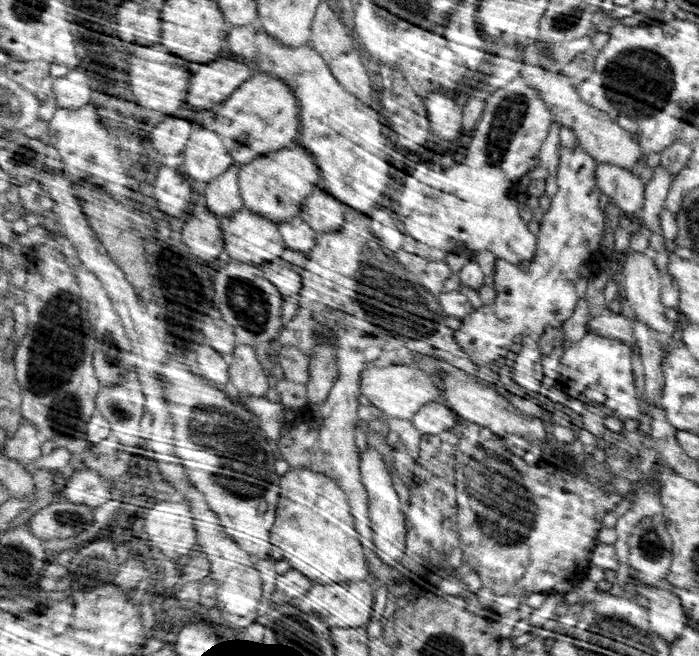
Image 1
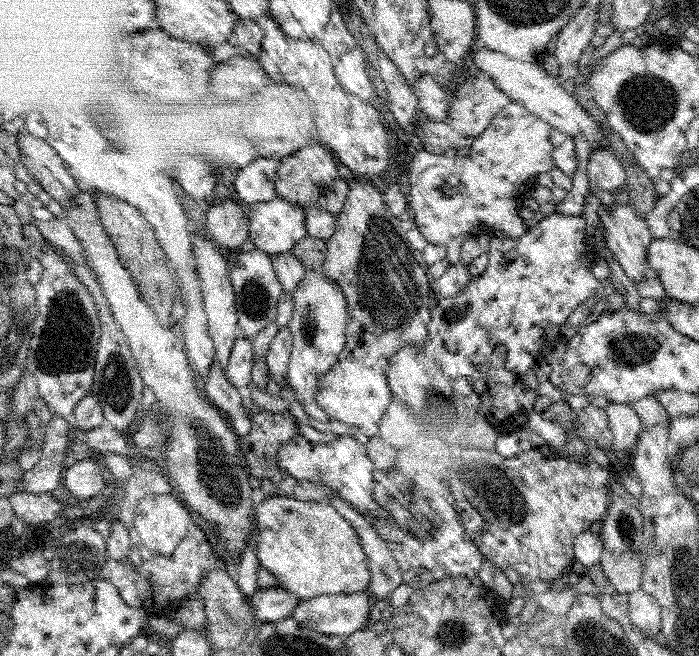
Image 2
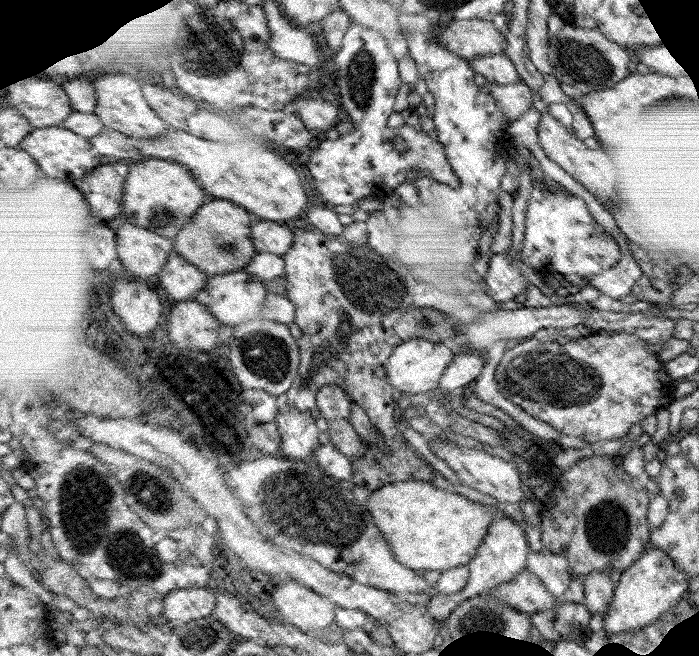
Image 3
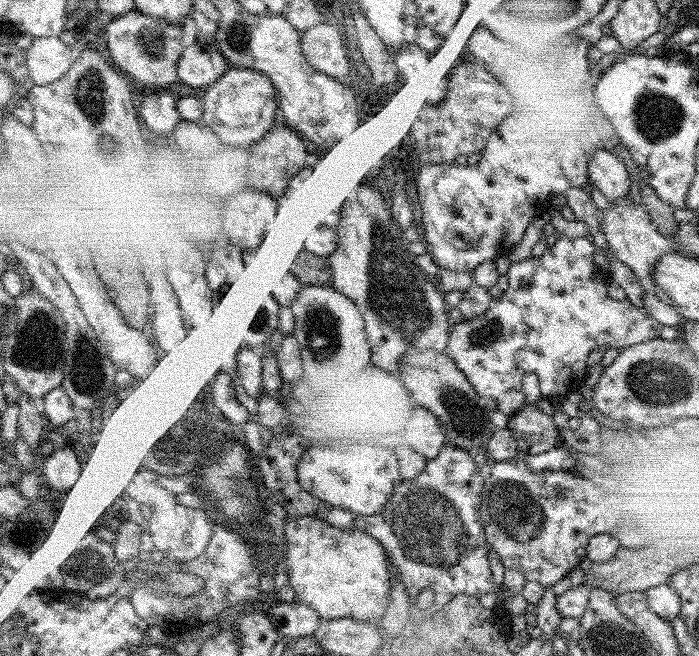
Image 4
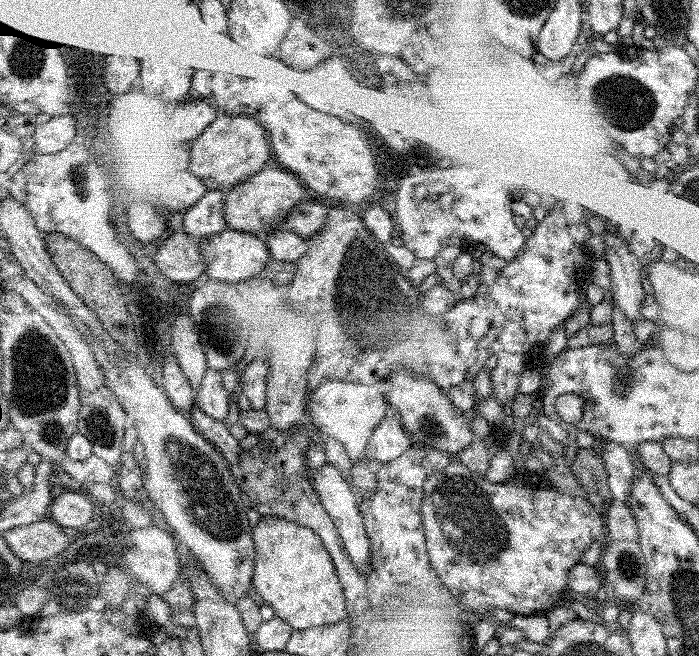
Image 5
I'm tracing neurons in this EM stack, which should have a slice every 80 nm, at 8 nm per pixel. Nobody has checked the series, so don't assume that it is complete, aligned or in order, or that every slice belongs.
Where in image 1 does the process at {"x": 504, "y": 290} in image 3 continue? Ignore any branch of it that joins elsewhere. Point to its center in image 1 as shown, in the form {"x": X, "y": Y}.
{"x": 538, "y": 298}

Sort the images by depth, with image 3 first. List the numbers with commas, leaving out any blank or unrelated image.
3, 1, 5, 2, 4

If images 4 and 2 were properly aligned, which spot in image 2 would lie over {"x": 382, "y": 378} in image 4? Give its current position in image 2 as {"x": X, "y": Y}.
{"x": 358, "y": 364}

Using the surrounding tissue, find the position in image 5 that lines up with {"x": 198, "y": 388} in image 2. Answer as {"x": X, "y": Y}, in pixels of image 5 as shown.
{"x": 177, "y": 417}

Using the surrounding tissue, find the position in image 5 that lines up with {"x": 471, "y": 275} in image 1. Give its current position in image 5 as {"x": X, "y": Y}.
{"x": 460, "y": 269}

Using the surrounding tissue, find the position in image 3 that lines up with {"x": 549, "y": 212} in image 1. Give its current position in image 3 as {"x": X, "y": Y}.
{"x": 438, "y": 118}

